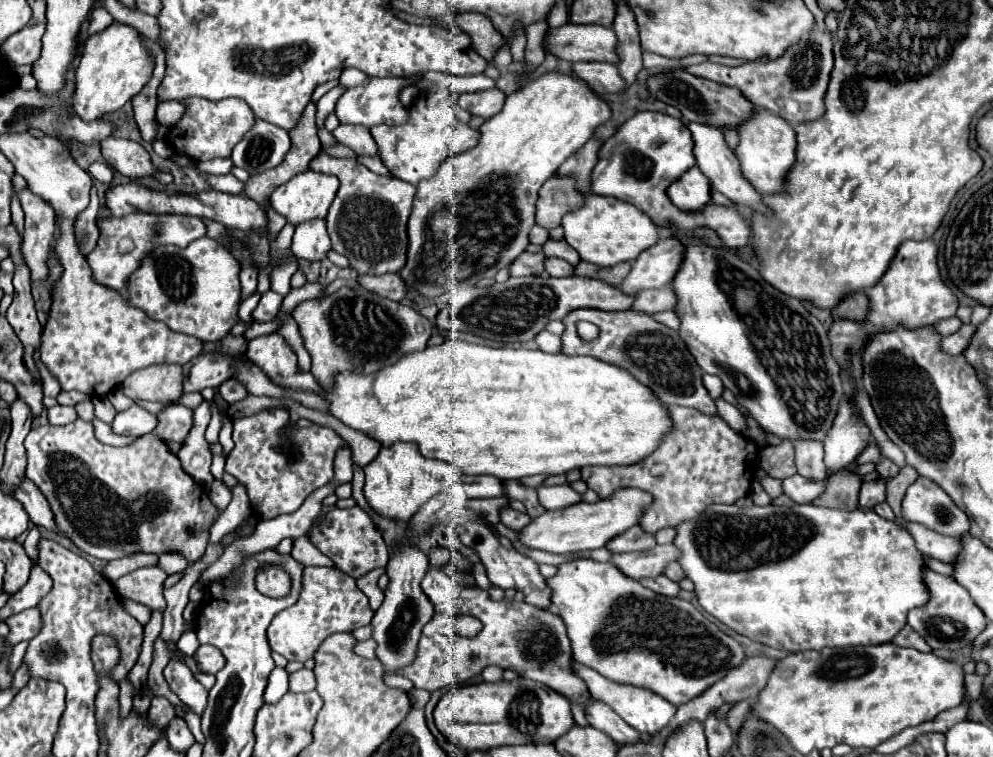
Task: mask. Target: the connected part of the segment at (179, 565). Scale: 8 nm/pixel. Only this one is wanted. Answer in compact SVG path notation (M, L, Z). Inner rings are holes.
M163 552L163 556L159 556L159 566L167 572L167 574L175 574L187 568L187 560L183 560L183 556L179 556L179 552Z

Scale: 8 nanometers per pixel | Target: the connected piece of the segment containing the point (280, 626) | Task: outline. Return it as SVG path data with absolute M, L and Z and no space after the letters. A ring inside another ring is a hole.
M305 568L303 590L295 606L279 612L273 618L267 638L273 652L287 660L307 662L317 652L319 644L335 632L353 632L371 622L373 614L367 596L357 588L355 580L337 568Z

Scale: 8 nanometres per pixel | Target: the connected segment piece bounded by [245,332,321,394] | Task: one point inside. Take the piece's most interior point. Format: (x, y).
(271, 353)

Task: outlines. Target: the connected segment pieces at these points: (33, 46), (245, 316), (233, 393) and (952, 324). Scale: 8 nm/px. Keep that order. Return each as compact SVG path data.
M29 24L19 30L15 36L9 36L3 42L3 50L7 52L7 60L11 64L33 64L41 56L41 36L45 32L45 24Z
M255 292L253 296L249 296L249 298L239 306L239 322L243 322L243 324L251 324L251 316L253 316L253 310L257 308L259 298L261 298L261 296Z
M231 378L231 380L227 380L227 384L221 384L221 396L229 404L235 404L235 402L241 402L243 398L247 398L247 390L237 380Z
M953 316L953 318L947 318L947 320L941 320L941 322L935 322L935 324L933 324L935 332L941 332L941 336L949 336L949 334L957 332L957 330L959 330L959 326L961 326L961 320L959 320L957 316Z

